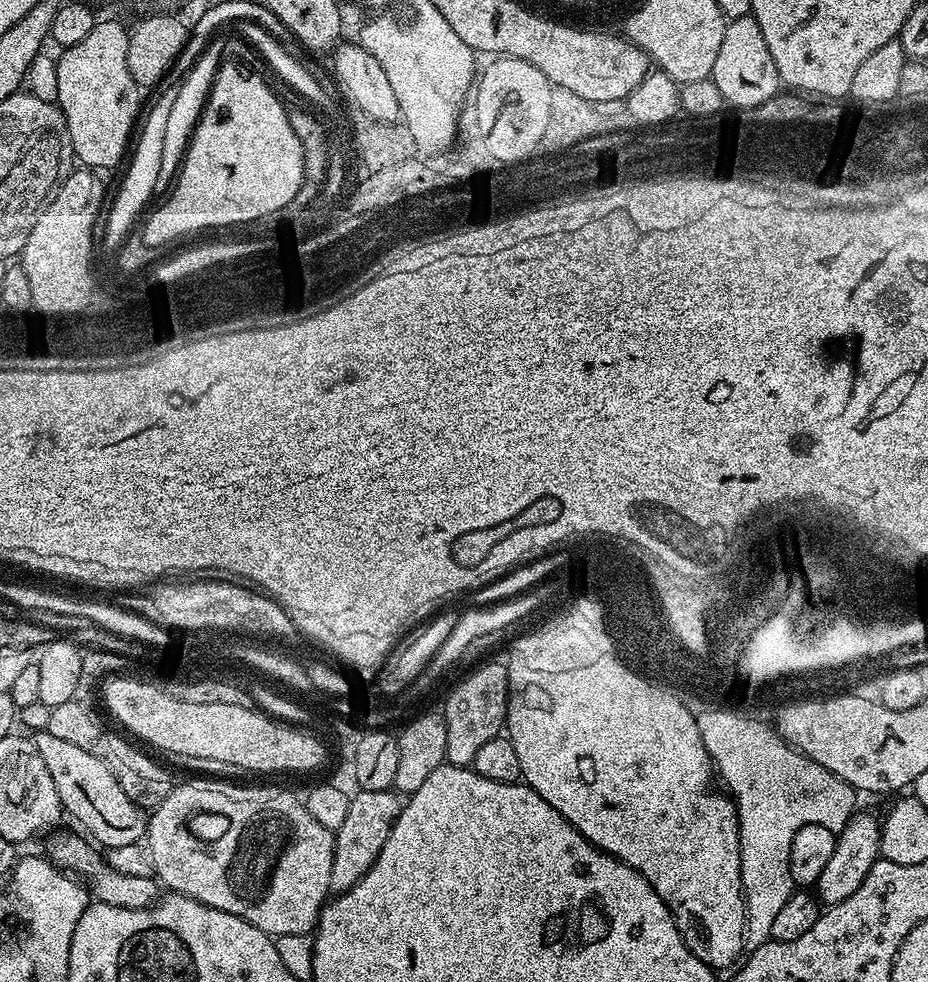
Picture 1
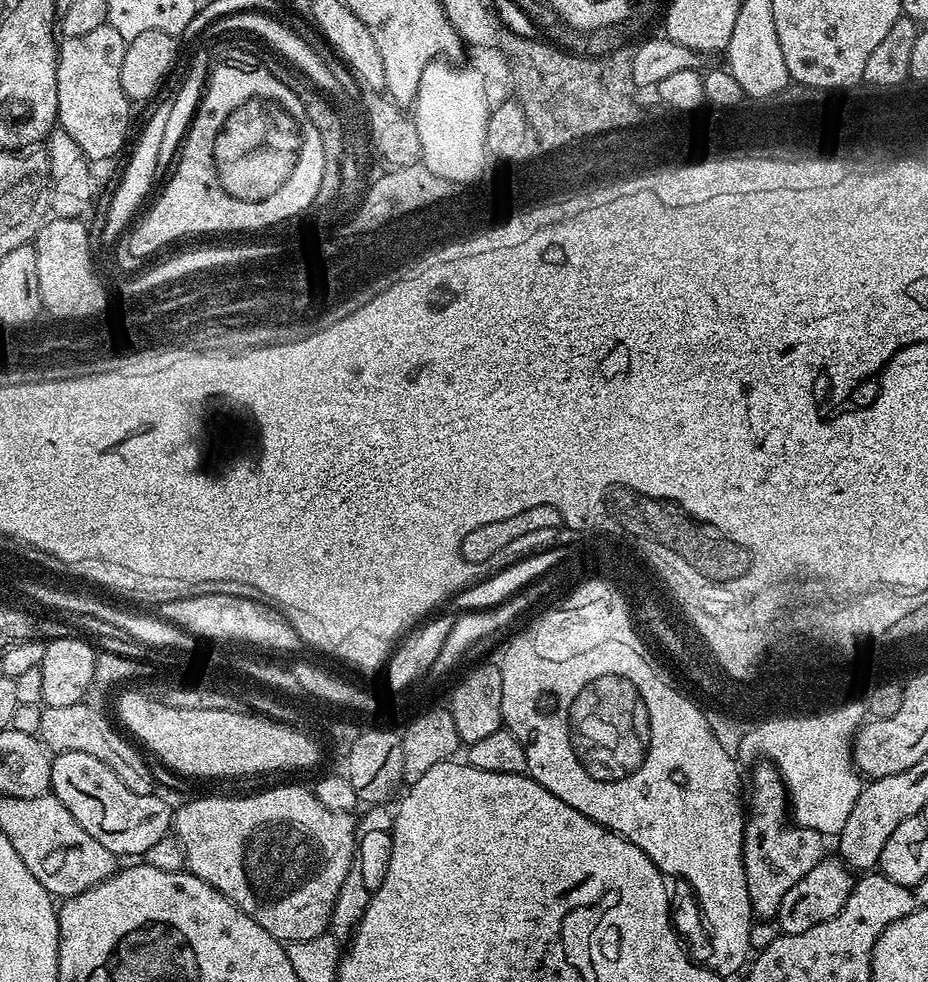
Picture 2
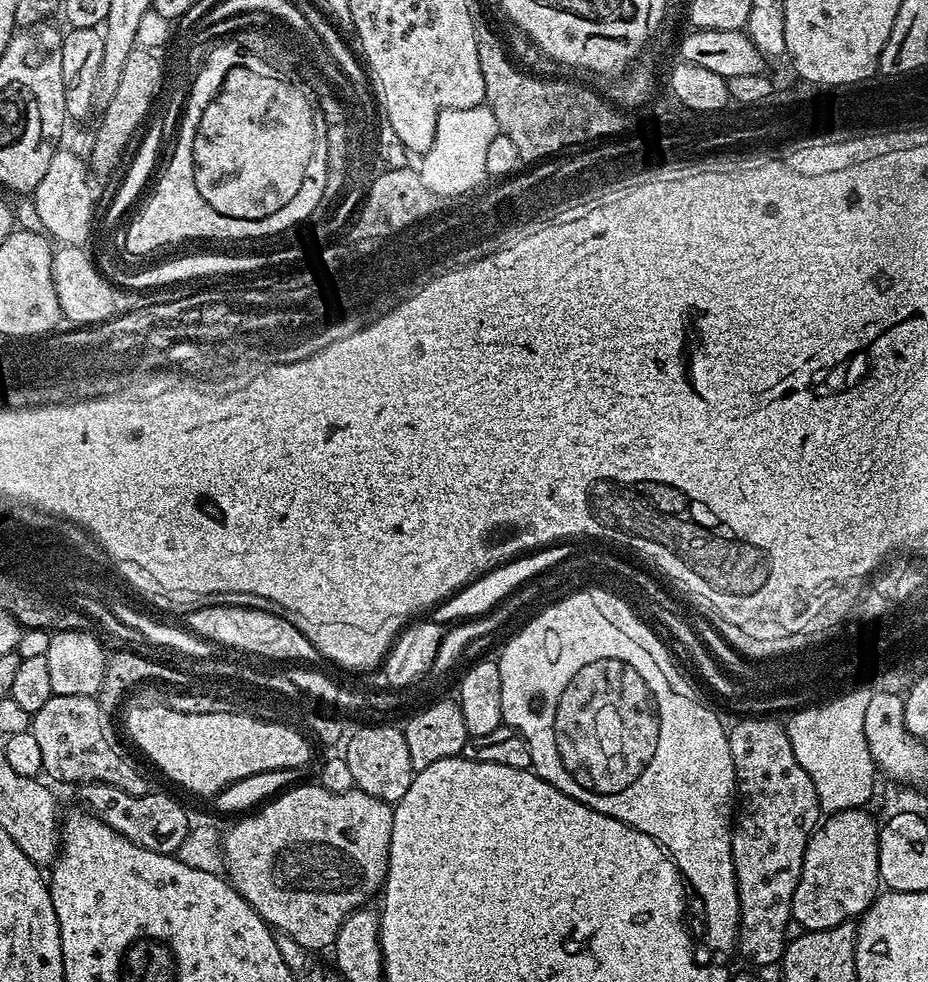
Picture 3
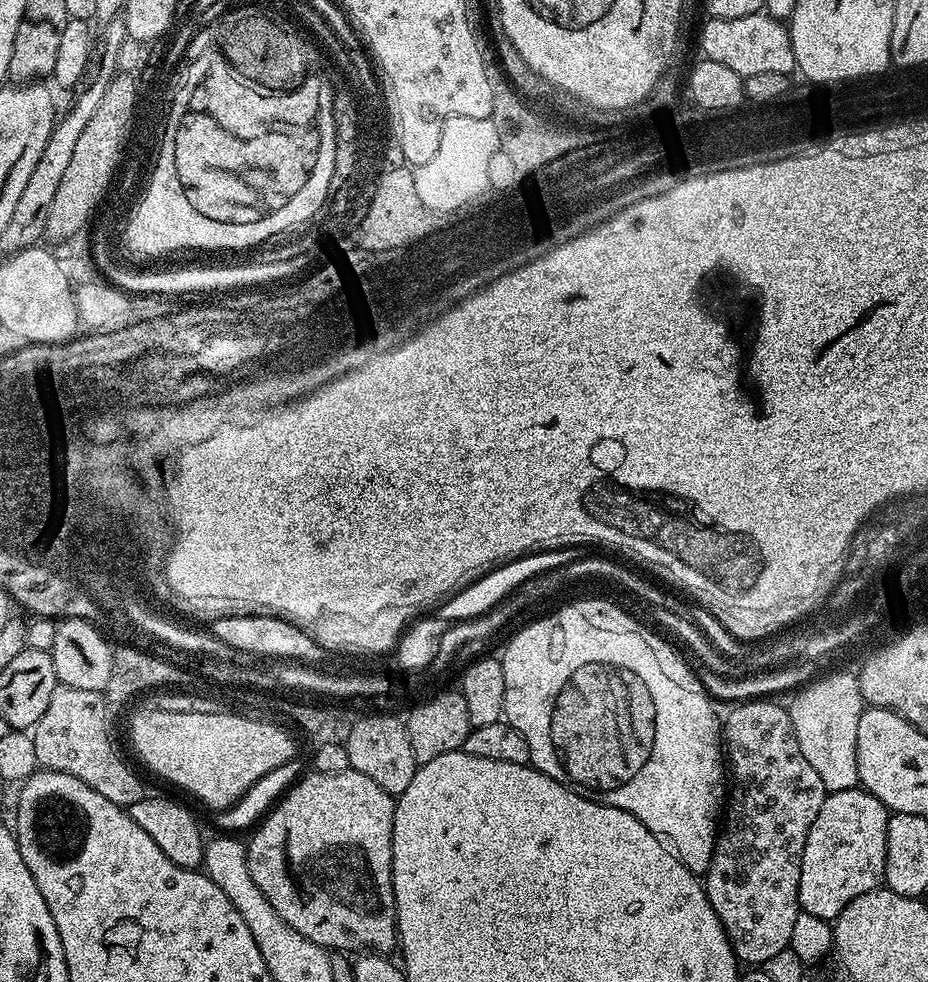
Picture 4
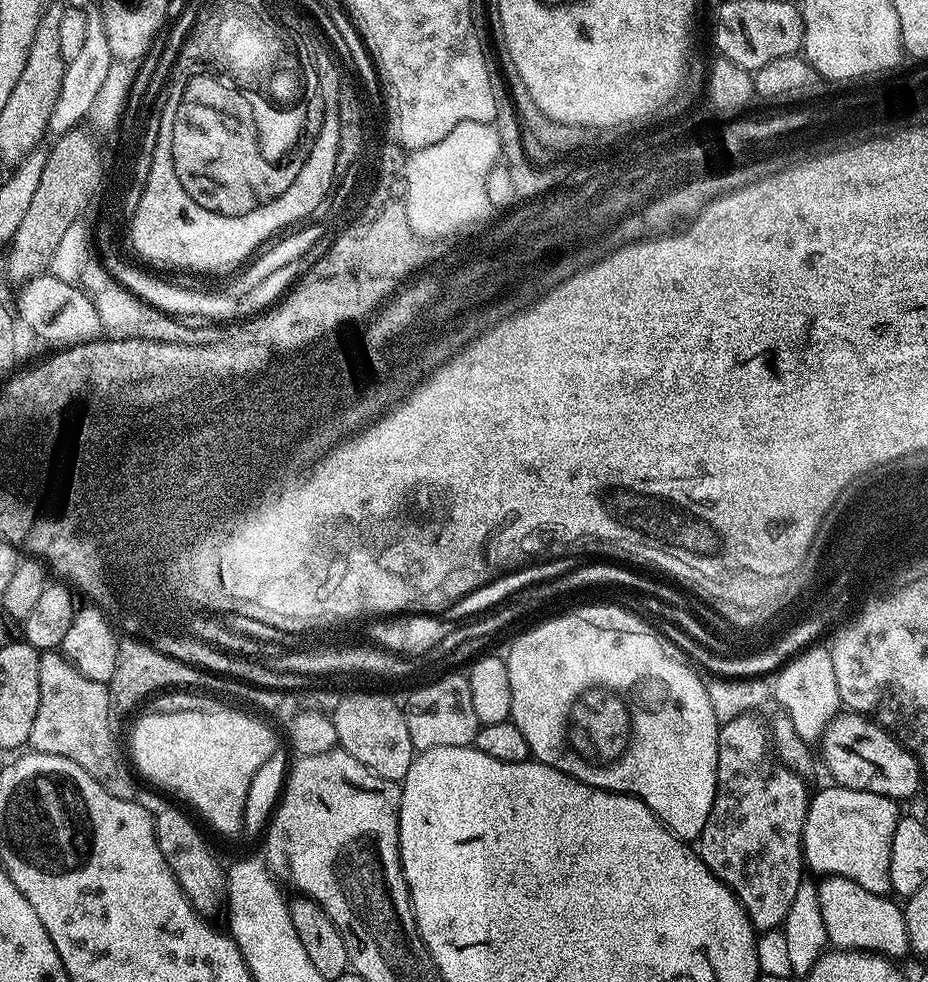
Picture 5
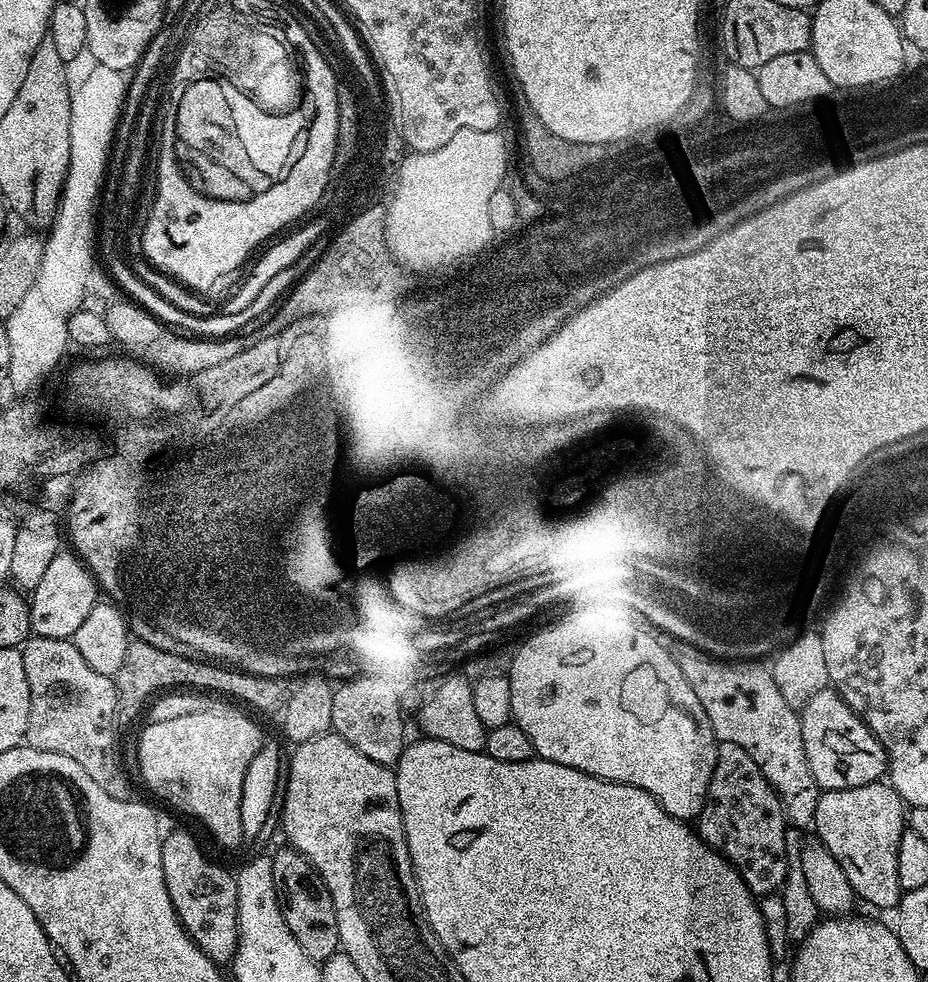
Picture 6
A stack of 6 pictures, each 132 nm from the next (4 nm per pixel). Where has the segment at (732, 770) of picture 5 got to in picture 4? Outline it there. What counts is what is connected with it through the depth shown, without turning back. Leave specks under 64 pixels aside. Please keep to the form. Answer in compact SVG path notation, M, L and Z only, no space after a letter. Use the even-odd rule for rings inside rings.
M772 698L736 702L729 707L732 709L729 710L728 717L726 715L723 717L722 744L726 749L726 768L730 773L730 799L726 804L726 819L716 837L714 858L710 858L710 866L702 880L704 890L708 893L710 906L714 910L714 914L718 914L718 918L726 930L728 941L734 950L737 961L744 966L762 966L766 962L770 962L770 958L774 958L774 954L782 954L782 950L789 948L795 919L801 913L798 882L802 874L802 850L806 846L806 834L810 834L810 826L814 826L814 818L818 818L818 810L822 810L822 802L828 797L828 791L824 788L822 778L818 778L814 766L810 766L810 762L806 762L806 757L802 755L802 746L798 746L798 738L794 734L794 726L787 707L783 703L780 705L775 702L777 701Z

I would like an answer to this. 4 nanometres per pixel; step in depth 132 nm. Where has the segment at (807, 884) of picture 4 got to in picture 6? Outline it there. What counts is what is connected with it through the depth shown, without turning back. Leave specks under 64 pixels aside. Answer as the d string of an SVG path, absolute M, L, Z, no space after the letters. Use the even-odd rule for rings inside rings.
M877 782L846 790L825 791L816 807L815 828L820 835L817 836L819 843L824 844L830 854L834 854L846 878L850 878L850 886L856 891L857 897L876 908L895 909L902 895L898 882L898 842L902 842L902 834L906 831L906 805L891 783Z

